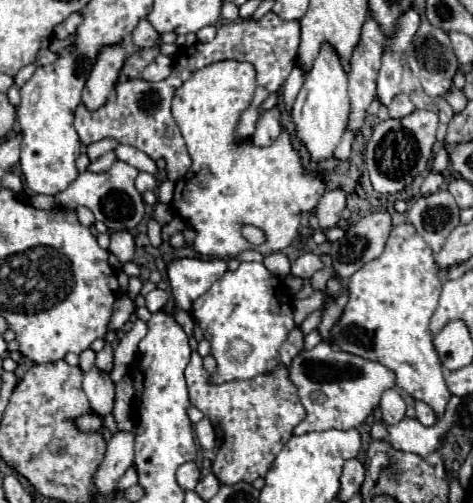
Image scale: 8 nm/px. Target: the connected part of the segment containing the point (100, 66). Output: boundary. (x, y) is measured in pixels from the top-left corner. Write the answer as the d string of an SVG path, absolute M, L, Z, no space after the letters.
M121 45L105 47L99 53L97 63L95 63L95 67L85 83L85 91L83 91L83 105L89 111L105 105L107 97L111 95L111 91L117 83L123 61L125 61L125 49Z

